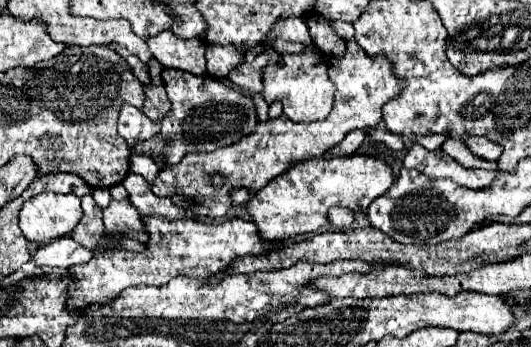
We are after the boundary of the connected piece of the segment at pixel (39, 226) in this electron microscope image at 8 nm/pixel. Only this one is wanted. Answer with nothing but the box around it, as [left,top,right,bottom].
[19,192,83,246]

